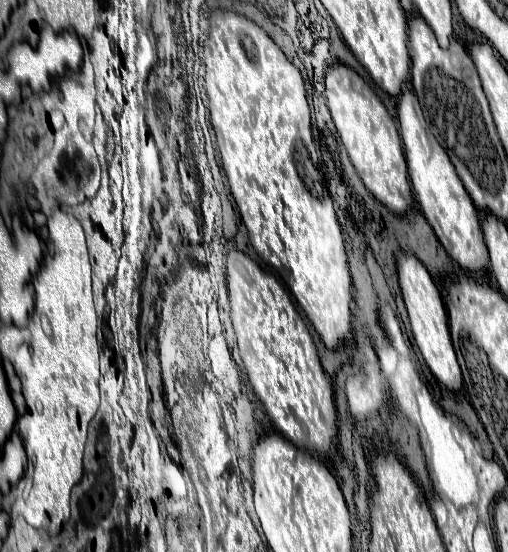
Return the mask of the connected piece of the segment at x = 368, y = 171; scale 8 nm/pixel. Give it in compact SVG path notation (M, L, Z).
M334 65L326 73L324 93L328 99L332 121L362 183L382 205L386 205L392 213L402 215L412 203L412 187L408 179L402 139L384 103L376 97L372 87L354 69L344 65Z

